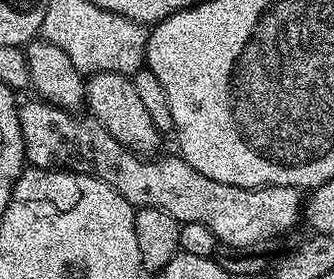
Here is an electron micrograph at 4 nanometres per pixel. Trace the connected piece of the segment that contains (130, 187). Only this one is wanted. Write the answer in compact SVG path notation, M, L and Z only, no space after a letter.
M34 101L19 106L21 136L25 140L27 160L32 167L41 170L70 170L73 174L91 174L121 192L121 196L125 196L131 206L164 210L180 224L205 224L205 228L213 232L216 243L223 245L224 242L224 247L240 252L247 252L250 246L259 246L270 238L279 238L301 222L305 198L304 195L299 195L302 193L298 186L259 186L250 190L233 184L221 184L217 180L209 180L209 176L201 176L201 172L197 172L197 168L193 168L193 164L189 164L178 153L172 152L164 158L134 154L129 147L121 144L121 140L113 140L113 136L109 136L109 132L105 132L103 125L91 117L90 113L62 110L52 102Z

